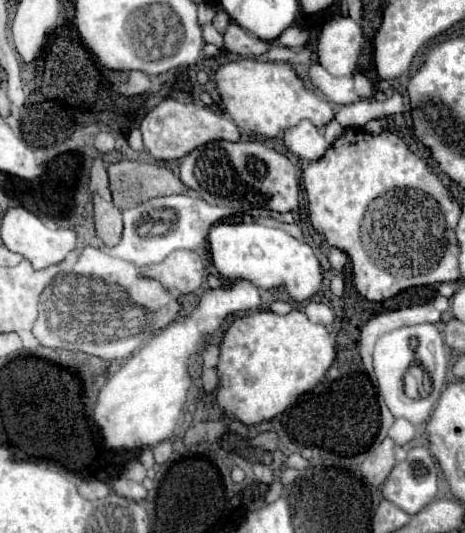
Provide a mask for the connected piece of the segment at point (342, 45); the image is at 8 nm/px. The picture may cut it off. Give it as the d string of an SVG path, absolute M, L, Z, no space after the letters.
M331 19L320 30L319 61L335 77L353 75L361 43L363 33L353 19Z

